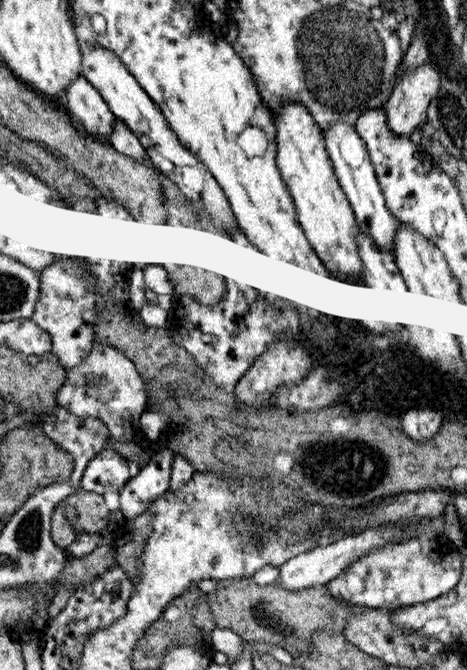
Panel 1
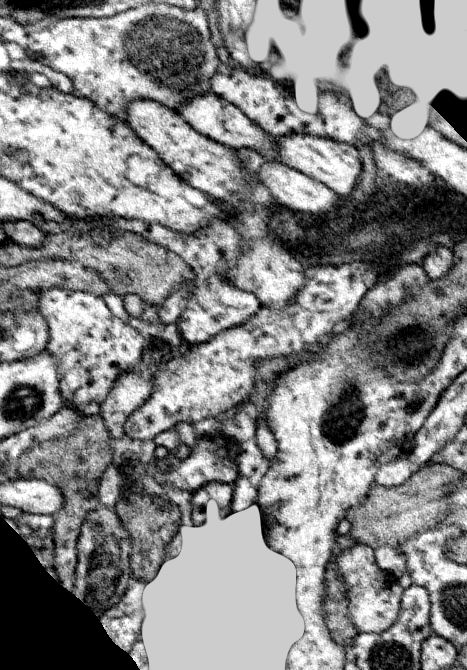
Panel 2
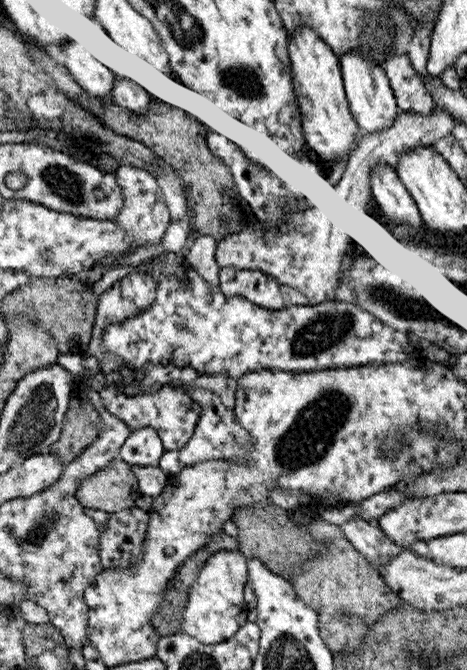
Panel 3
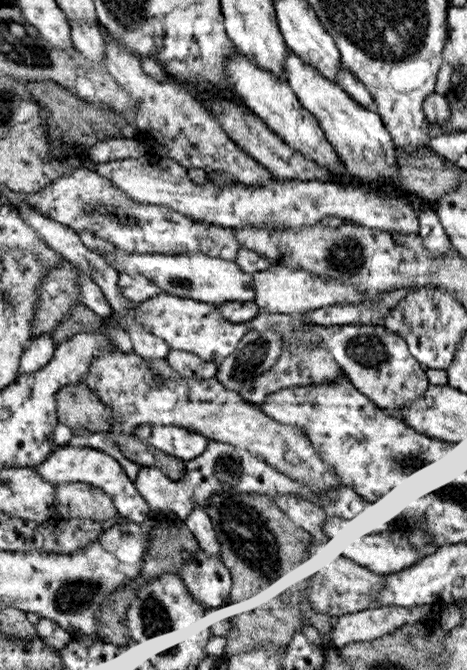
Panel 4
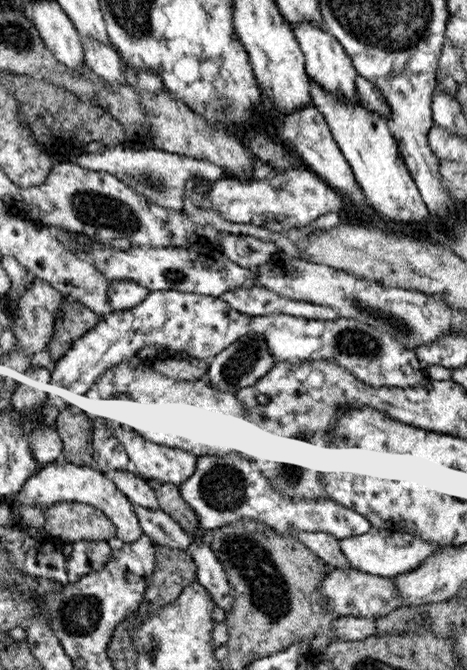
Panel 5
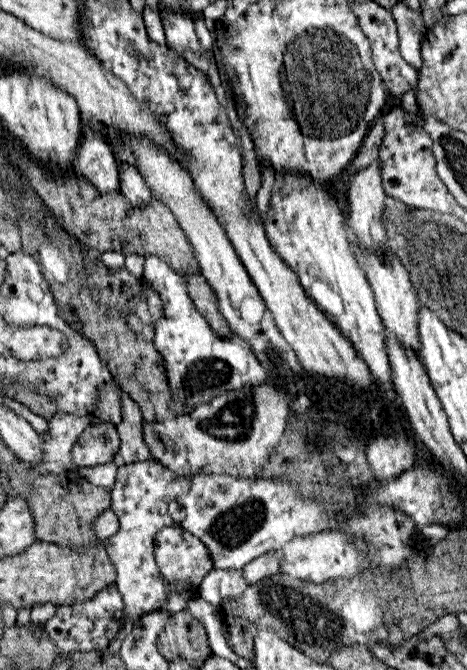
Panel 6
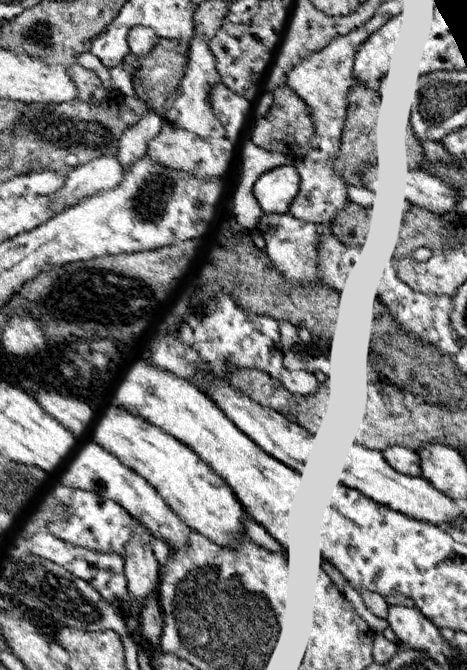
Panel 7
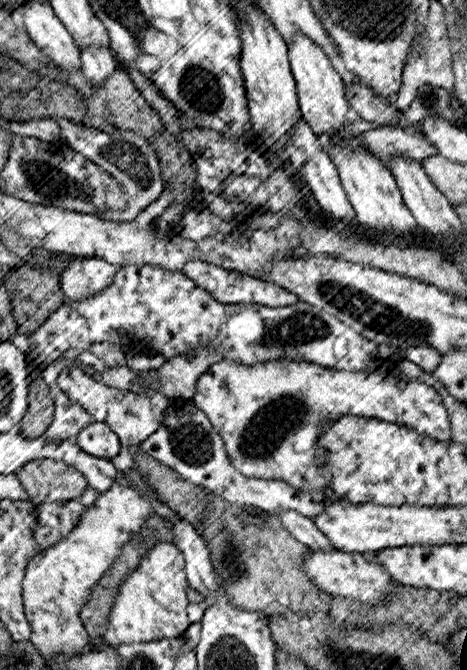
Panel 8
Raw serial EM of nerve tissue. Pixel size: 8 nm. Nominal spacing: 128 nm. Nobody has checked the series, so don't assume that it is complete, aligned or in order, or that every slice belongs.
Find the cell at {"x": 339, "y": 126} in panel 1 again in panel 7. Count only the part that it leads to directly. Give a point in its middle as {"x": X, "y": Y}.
{"x": 86, "y": 465}

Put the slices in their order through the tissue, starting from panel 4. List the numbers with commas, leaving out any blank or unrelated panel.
4, 5, 8, 3, 2, 1, 7, 6

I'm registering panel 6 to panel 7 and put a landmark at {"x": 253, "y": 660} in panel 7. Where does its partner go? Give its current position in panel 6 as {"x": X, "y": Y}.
{"x": 322, "y": 33}

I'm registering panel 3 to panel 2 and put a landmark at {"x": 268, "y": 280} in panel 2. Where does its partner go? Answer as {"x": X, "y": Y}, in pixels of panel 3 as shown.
{"x": 310, "y": 294}

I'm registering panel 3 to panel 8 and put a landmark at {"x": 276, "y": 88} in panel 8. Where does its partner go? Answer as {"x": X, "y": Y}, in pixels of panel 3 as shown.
{"x": 321, "y": 70}

